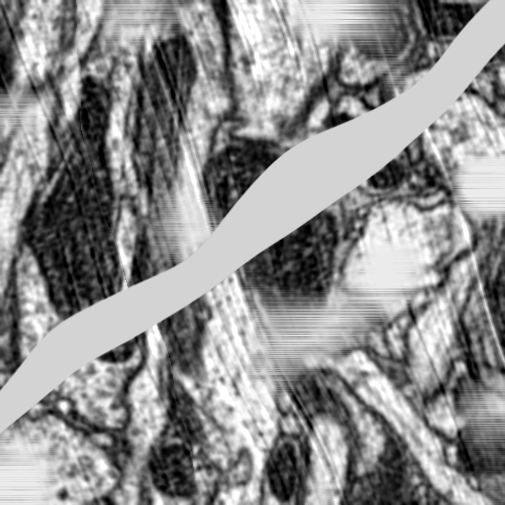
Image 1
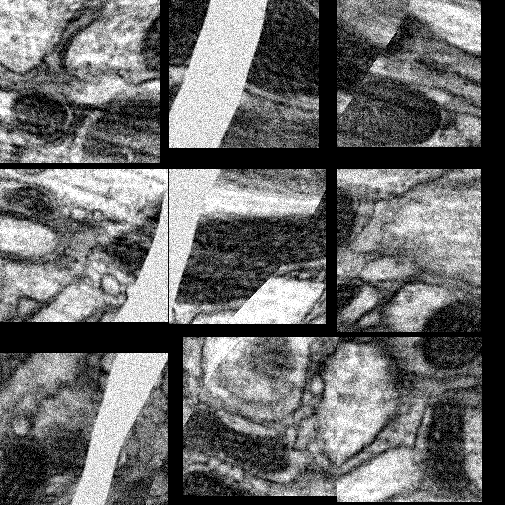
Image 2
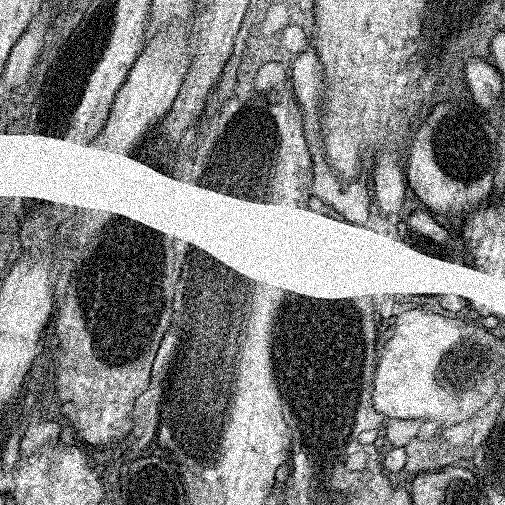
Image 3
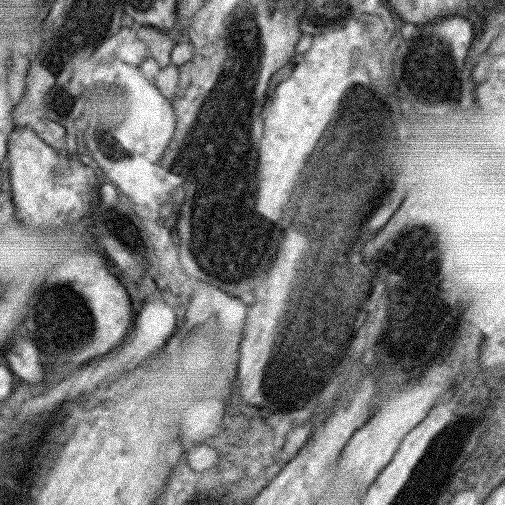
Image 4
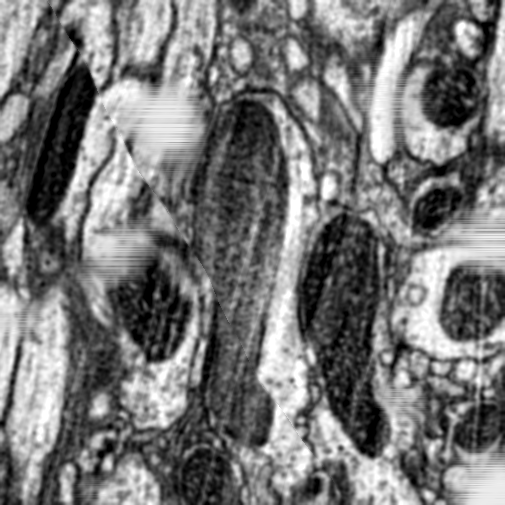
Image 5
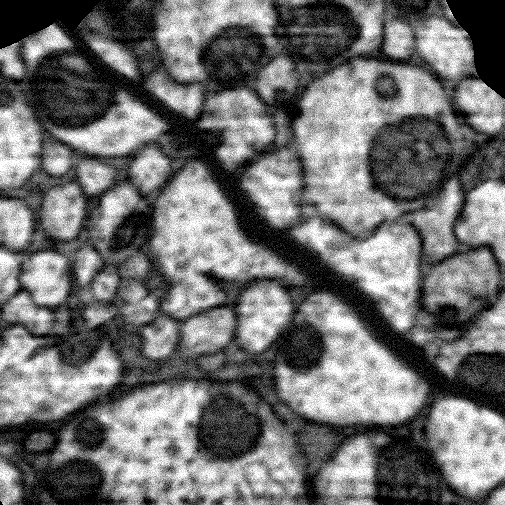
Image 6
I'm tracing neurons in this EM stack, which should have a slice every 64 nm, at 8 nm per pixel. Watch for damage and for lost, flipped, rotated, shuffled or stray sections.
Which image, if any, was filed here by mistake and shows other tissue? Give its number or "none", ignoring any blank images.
6

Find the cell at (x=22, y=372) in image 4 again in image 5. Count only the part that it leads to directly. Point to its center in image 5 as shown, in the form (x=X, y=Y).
(x=472, y=38)

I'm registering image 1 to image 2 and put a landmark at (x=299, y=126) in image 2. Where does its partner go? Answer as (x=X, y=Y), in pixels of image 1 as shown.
(x=136, y=186)

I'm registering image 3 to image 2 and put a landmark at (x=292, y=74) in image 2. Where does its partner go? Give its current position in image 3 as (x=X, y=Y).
(x=149, y=282)

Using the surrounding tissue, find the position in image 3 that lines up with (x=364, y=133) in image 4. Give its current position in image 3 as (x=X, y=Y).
(x=197, y=421)

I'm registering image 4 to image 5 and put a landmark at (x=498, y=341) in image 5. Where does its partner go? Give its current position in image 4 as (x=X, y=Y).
(x=100, y=66)

